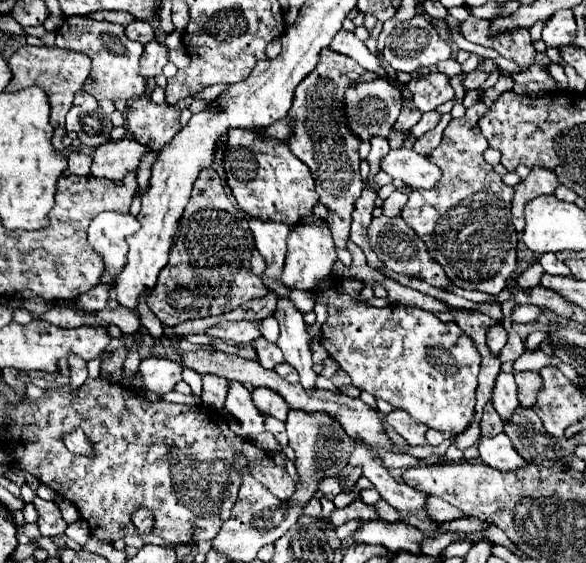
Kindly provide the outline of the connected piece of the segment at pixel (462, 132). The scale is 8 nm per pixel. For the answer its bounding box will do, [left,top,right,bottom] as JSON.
[400,73,518,295]

